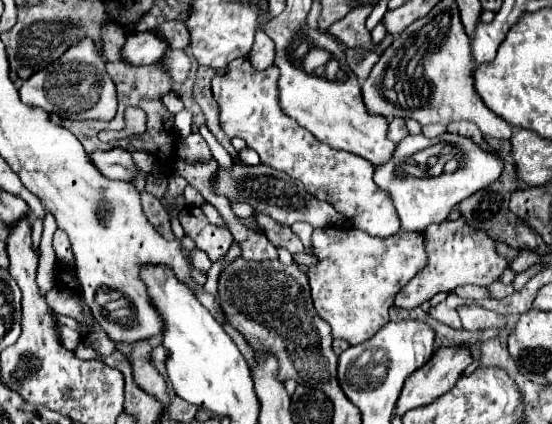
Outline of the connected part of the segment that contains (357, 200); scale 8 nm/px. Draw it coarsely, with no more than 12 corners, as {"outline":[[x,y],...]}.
{"outline":[[277,66],[217,70],[219,122],[355,228],[399,232],[373,164],[281,114]]}

